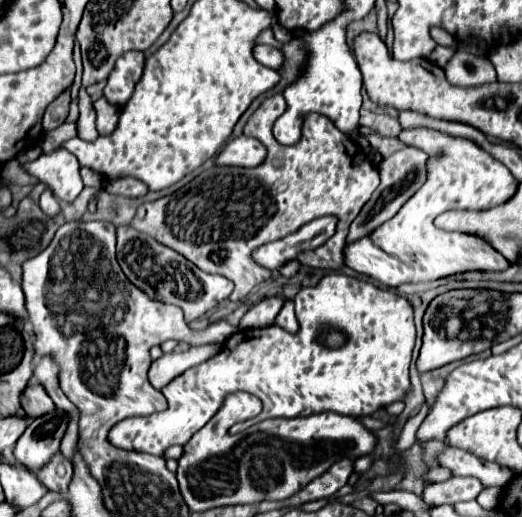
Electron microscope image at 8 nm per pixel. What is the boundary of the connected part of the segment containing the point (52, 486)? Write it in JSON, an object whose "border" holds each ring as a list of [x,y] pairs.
{"border":[[[59,453],[47,463],[47,467],[37,471],[37,479],[49,489],[49,491],[57,491],[61,495],[67,493],[67,487],[71,483],[73,477],[73,467],[71,463],[67,463],[67,459],[63,459]]]}

